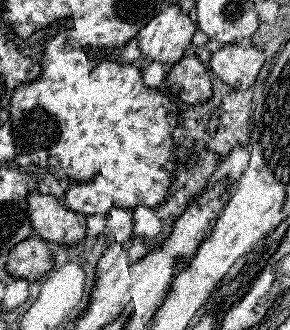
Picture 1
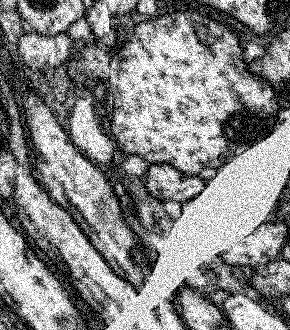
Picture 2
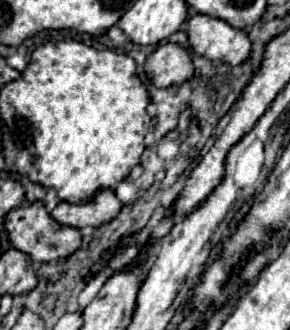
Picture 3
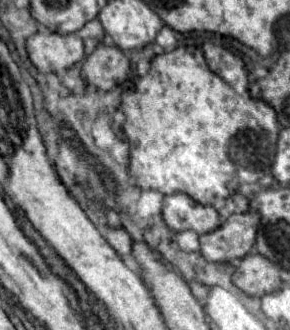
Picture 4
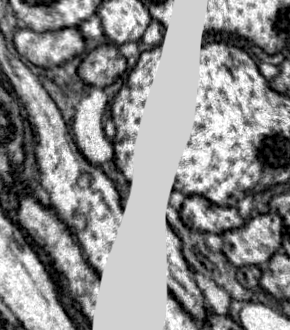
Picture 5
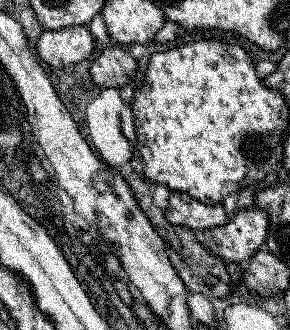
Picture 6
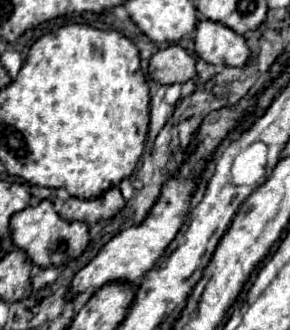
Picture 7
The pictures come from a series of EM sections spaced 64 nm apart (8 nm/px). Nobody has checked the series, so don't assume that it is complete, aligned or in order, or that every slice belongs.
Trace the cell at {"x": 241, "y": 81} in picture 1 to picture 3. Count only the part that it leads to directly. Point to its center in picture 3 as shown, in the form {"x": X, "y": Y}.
{"x": 212, "y": 38}

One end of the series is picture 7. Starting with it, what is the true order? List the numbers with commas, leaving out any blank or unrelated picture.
7, 3, 6, 5, 2, 4, 1

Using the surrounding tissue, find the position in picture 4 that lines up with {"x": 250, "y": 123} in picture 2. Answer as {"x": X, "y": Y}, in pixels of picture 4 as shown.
{"x": 256, "y": 142}

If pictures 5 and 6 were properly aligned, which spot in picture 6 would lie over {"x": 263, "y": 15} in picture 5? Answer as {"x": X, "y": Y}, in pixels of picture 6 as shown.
{"x": 259, "y": 14}

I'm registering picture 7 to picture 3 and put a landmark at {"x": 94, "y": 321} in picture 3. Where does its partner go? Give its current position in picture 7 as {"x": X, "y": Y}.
{"x": 92, "y": 319}

